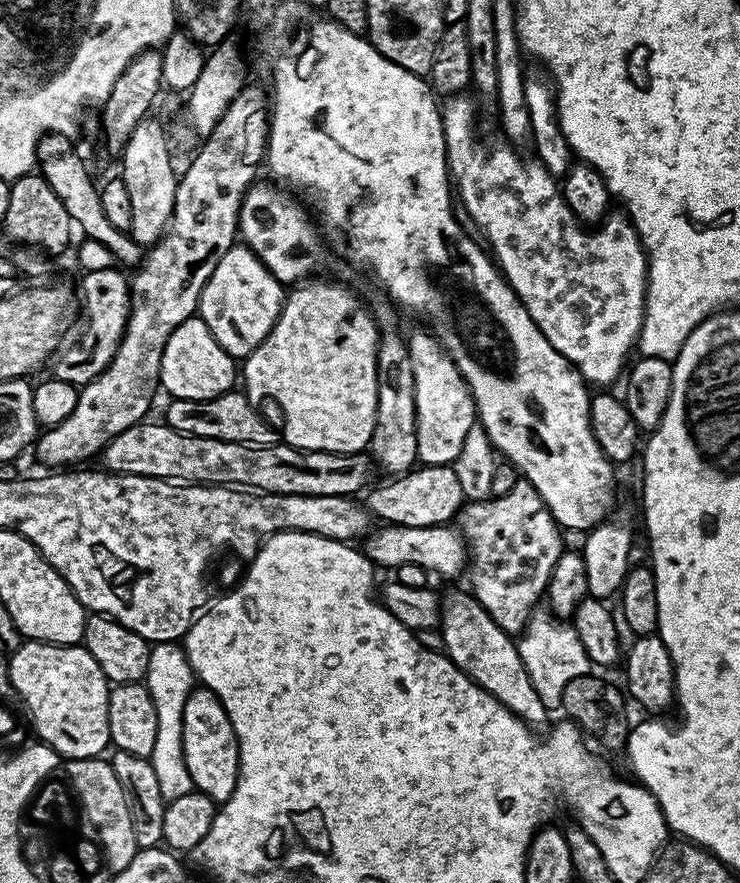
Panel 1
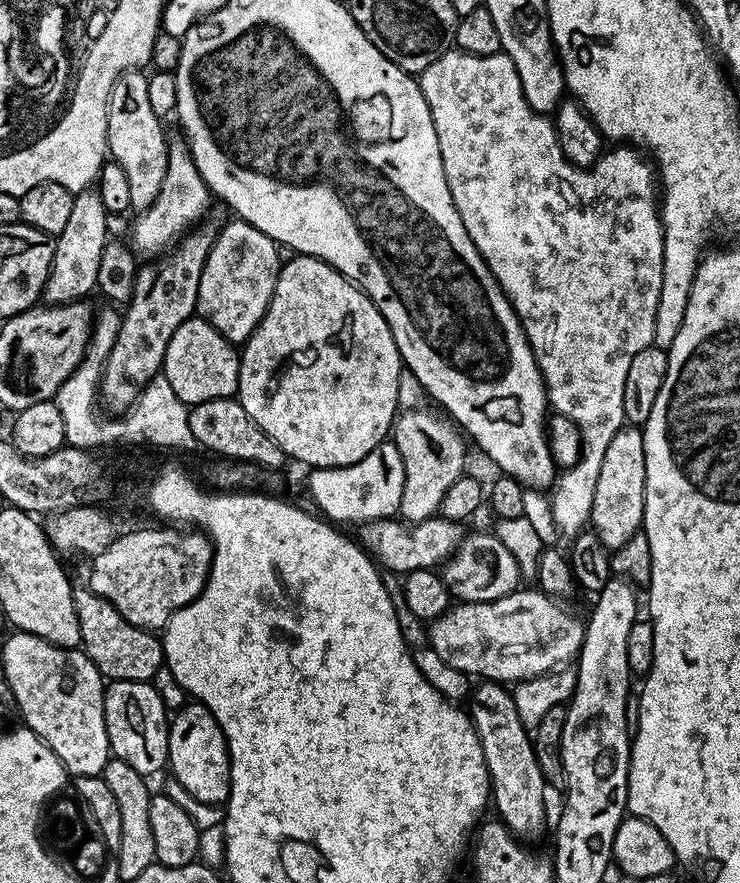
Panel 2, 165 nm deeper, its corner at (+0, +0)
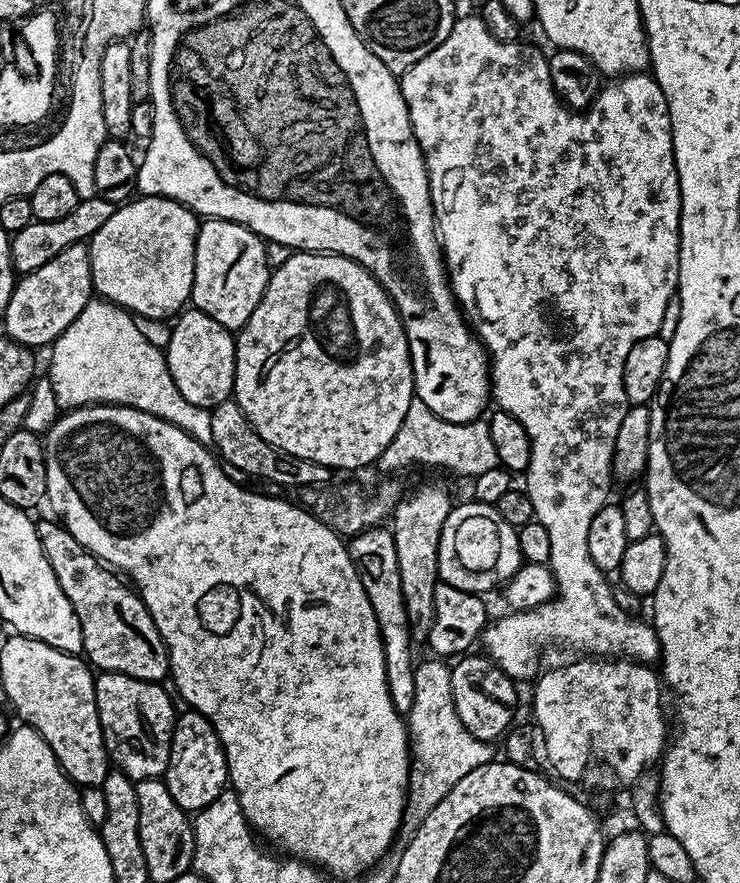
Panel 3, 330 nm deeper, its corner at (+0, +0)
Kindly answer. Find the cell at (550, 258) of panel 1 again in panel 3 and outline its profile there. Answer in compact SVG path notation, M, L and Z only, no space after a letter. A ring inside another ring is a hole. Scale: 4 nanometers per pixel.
M472 14L472 16L461 15L454 22L454 26L446 38L446 42L442 42L442 46L438 46L438 50L430 50L430 54L426 54L426 58L422 58L422 62L414 62L414 66L410 66L399 77L400 93L408 107L410 122L412 123L412 129L414 130L414 138L418 142L420 153L424 155L424 165L428 171L428 189L430 190L430 198L432 199L432 213L436 219L436 235L440 237L440 246L444 254L444 266L448 270L448 282L452 286L452 292L456 296L456 302L460 305L465 317L472 318L472 315L476 312L474 331L476 335L480 337L480 342L484 346L484 351L488 353L490 375L492 377L492 390L490 396L494 401L494 404L496 404L495 407L501 412L505 412L514 418L518 418L518 422L522 422L522 426L530 438L530 462L528 463L528 471L526 473L526 479L528 479L526 491L530 498L530 502L534 502L535 520L542 526L546 526L546 534L550 534L550 567L554 574L554 578L556 579L556 597L553 598L549 604L543 604L534 610L512 612L511 614L507 614L508 616L502 617L501 620L493 619L491 623L485 627L482 635L482 645L484 644L485 648L483 648L483 651L486 653L488 659L494 661L506 675L511 676L513 681L516 682L528 679L528 681L531 681L533 677L541 671L540 651L542 651L543 648L569 648L570 651L576 652L572 654L587 654L592 658L623 658L625 660L639 662L649 666L655 665L660 659L660 643L656 637L656 629L652 627L647 619L626 614L626 610L622 610L622 606L618 606L616 592L614 591L614 588L611 588L611 586L608 585L609 577L602 570L598 570L598 566L594 566L594 558L590 558L590 545L586 543L586 538L590 534L590 522L594 519L594 514L598 514L598 510L602 510L602 506L609 503L610 496L608 496L608 491L611 490L612 484L614 485L614 477L612 474L614 438L618 438L618 426L622 426L622 418L626 418L626 414L630 407L628 399L626 398L626 390L624 389L626 354L630 354L630 346L634 346L634 342L638 342L642 338L650 338L659 333L660 327L662 326L662 314L666 314L666 306L677 295L678 285L680 283L680 279L678 278L680 187L678 186L678 170L674 166L672 119L668 113L668 107L666 106L666 94L662 94L658 82L651 75L629 74L605 83L590 107L583 110L573 110L560 101L558 94L554 90L554 86L550 82L548 56L545 55L545 53L540 53L538 49L531 48L530 45L524 43L525 42L517 42L511 44L510 42L502 42L498 38L494 38L490 34L490 30L486 30L486 22L479 14Z

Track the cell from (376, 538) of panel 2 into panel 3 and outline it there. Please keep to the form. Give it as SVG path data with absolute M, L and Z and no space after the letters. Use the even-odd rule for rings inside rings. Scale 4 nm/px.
M479 502L471 503L457 503L442 526L442 538L438 542L439 579L450 586L458 586L458 590L485 594L484 592L492 592L496 587L497 591L501 586L507 584L510 577L520 568L522 557L516 537L517 529L512 528L510 522L506 522L506 518L502 518L502 514L498 514L496 506Z

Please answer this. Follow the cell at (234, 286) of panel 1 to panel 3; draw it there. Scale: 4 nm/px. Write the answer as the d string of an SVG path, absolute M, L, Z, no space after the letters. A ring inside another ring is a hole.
M205 219L196 229L191 307L226 329L244 328L268 285L270 269L264 246L265 241L244 224Z

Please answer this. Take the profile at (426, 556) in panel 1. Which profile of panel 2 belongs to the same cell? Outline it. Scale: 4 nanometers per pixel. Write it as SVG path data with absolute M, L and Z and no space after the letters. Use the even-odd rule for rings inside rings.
M488 530L469 531L455 552L444 561L442 575L444 584L448 587L449 597L465 604L490 602L503 596L508 597L522 584L518 562L515 561L514 555L510 554L499 538Z

